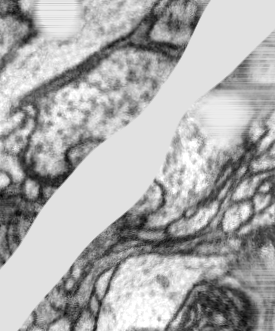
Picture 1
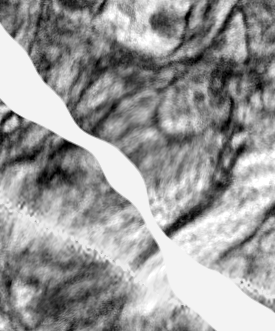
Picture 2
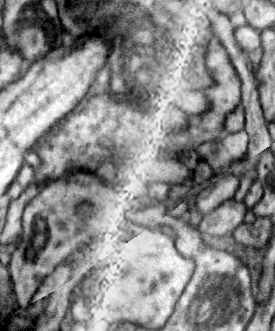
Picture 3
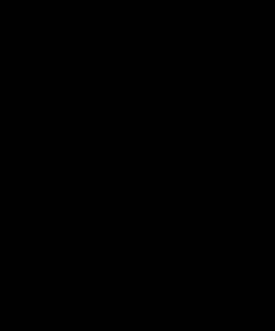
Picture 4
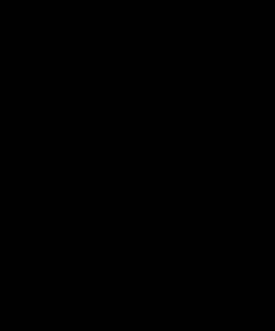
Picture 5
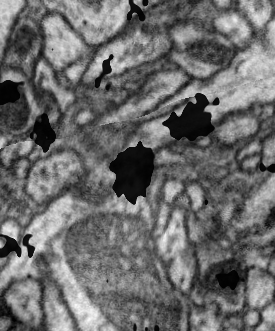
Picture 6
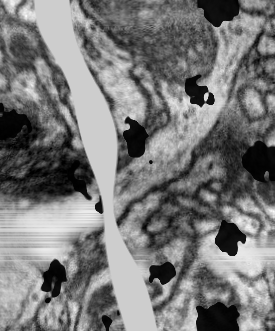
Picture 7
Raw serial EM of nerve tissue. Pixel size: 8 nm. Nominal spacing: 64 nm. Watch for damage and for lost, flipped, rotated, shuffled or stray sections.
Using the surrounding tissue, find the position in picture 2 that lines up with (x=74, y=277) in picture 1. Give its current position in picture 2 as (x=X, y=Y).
(x=234, y=25)

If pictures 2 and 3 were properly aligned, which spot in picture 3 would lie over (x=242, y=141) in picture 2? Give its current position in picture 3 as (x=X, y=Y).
(x=6, y=192)

